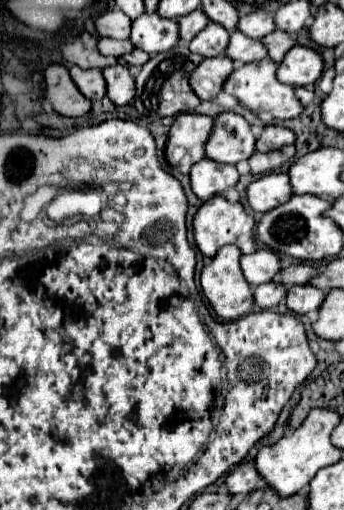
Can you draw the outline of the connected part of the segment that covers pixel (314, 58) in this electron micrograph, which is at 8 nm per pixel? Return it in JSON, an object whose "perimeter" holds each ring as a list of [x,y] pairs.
{"perimeter":[[[294,45],[288,51],[288,57],[284,57],[284,61],[280,63],[276,77],[282,83],[288,85],[314,85],[324,71],[324,61],[322,55],[310,47],[300,47]]]}

